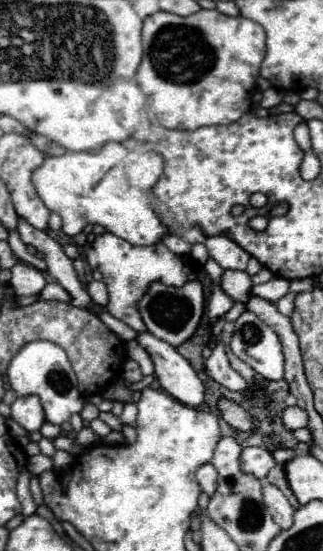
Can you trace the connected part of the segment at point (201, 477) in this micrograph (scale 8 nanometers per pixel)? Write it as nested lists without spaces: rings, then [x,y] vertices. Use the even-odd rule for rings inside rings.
[[[208,463],[208,465],[202,465],[200,469],[198,469],[198,473],[196,473],[196,479],[198,479],[198,483],[200,483],[200,487],[202,487],[202,491],[208,495],[208,497],[212,497],[212,493],[216,491],[216,479],[218,479],[218,473],[216,473],[216,469]]]

